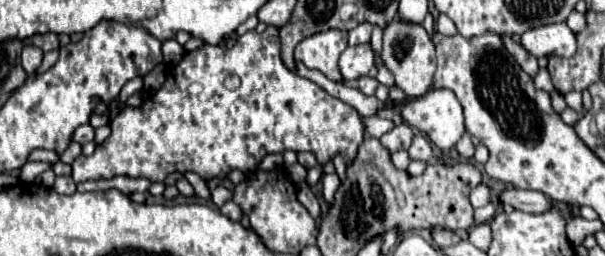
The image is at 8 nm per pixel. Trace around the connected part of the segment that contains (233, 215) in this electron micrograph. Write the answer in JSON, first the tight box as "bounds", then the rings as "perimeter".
{"bounds":[220,201,242,221],"perimeter":[[[226,201],[226,203],[220,207],[220,213],[226,215],[230,221],[240,221],[240,217],[242,217],[242,211],[238,209],[238,205],[234,205],[234,201]]]}

